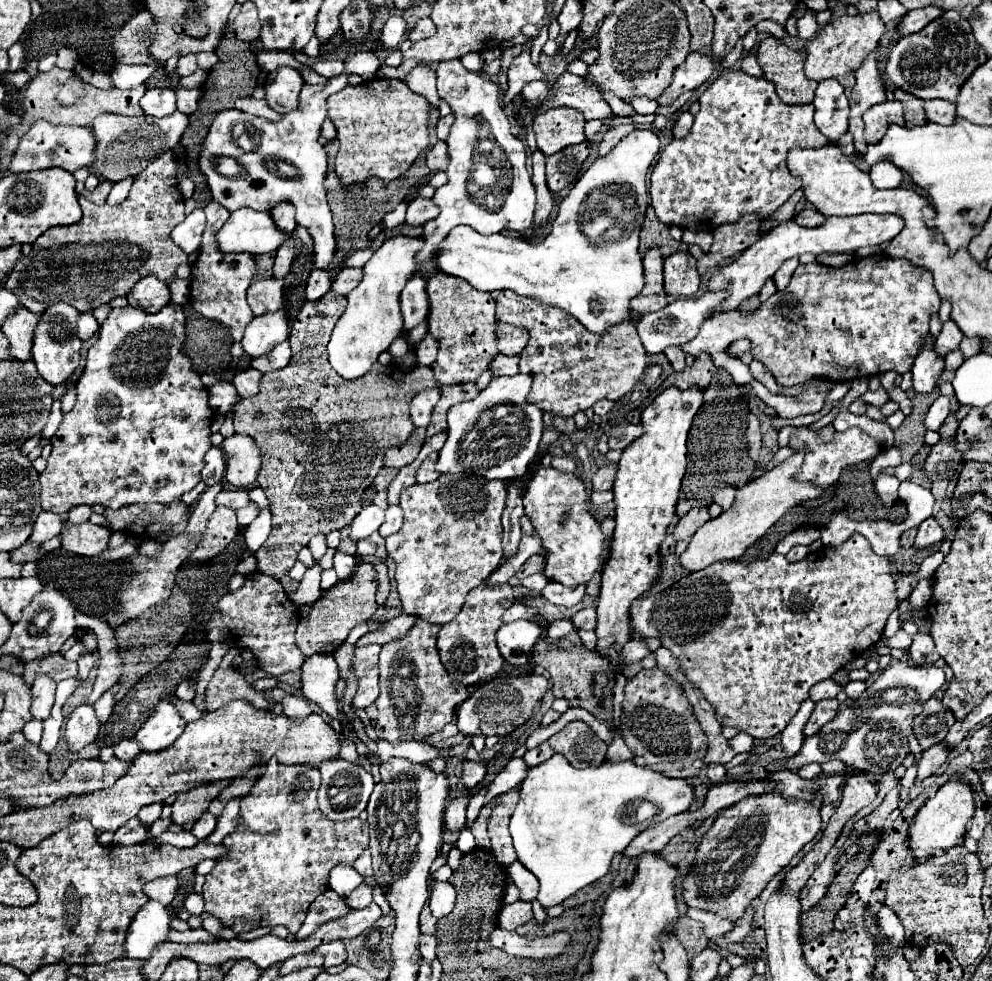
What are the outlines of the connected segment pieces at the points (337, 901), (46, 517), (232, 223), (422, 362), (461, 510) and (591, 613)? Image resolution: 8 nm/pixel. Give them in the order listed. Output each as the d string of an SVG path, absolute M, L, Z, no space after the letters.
M325 890L315 902L313 906L309 908L307 912L307 918L301 926L301 930L297 932L297 938L307 938L315 928L319 928L321 924L329 922L331 918L339 918L343 914L347 914L349 908L345 904L345 900L333 892L333 890Z
M41 512L35 526L33 526L33 534L29 540L41 544L45 540L49 540L49 536L57 536L59 528L63 526L63 520L59 514L51 514L51 512Z
M241 208L231 212L229 220L217 232L217 246L225 254L267 254L275 252L287 234L279 232L273 224L271 214L255 212L253 208Z
M425 336L415 348L415 356L417 356L419 366L431 366L437 358L437 350L439 350L439 344L435 342L435 338Z
M443 474L443 476L439 476L431 484L415 484L415 486L407 488L401 494L399 506L405 512L405 522L403 522L403 526L401 526L401 530L397 534L387 538L387 554L397 564L395 580L397 580L397 590L399 590L403 614L411 614L415 618L423 618L425 622L431 622L431 624L447 624L447 622L451 622L459 614L459 610L465 604L465 596L475 586L483 584L497 570L497 566L501 564L501 558L503 558L503 548L501 548L501 532L503 532L503 528L501 528L501 514L503 514L503 508L505 508L505 500L507 500L507 484L503 480L485 480L485 478L479 478L475 474L463 474L461 478L457 474Z
M595 606L591 608L583 608L577 614L571 616L571 622L575 628L585 628L585 630L595 630L597 618L595 618Z

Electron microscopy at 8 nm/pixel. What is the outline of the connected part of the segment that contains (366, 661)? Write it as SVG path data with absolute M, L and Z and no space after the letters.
M369 644L355 648L353 658L353 670L359 680L359 690L353 698L355 708L367 708L371 706L379 696L379 644Z

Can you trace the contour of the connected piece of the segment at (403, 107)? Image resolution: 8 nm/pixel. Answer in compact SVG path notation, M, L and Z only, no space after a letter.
M373 78L357 86L347 84L347 88L331 94L327 100L327 116L337 128L337 140L341 142L335 174L343 186L363 184L373 176L389 182L405 176L417 156L429 148L429 120L431 104L413 94L403 80Z

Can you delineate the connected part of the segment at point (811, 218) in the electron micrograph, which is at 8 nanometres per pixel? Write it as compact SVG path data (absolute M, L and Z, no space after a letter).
M809 208L801 210L793 220L795 220L799 226L807 226L807 228L815 228L815 226L819 226L819 224L825 222L825 218L823 218L817 210L809 210Z

